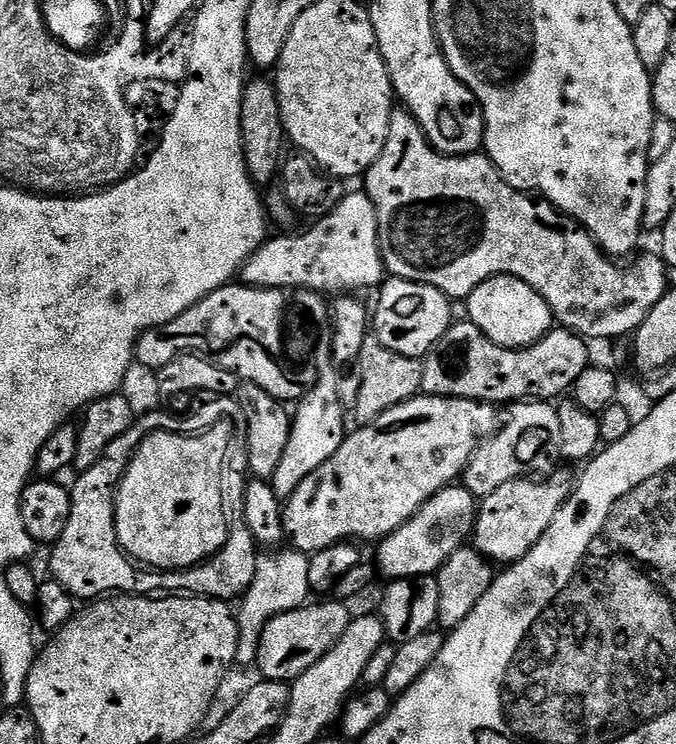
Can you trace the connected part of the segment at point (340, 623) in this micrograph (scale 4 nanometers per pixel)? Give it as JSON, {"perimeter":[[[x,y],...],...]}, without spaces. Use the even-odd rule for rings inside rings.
{"perimeter":[[[328,598],[325,604],[308,602],[304,607],[292,609],[288,613],[280,613],[270,618],[262,630],[258,642],[258,652],[255,667],[260,667],[259,675],[266,680],[291,682],[298,679],[318,658],[322,658],[346,634],[346,626],[354,619],[353,613],[348,613],[349,605],[336,598]]]}

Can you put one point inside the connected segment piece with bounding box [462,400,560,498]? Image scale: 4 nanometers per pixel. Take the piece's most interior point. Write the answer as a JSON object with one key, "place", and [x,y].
{"place":[530,421]}

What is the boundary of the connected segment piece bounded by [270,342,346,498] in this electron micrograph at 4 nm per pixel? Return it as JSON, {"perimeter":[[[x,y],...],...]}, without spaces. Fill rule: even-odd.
{"perimeter":[[[321,342],[316,345],[314,353],[316,365],[315,371],[318,373],[315,384],[311,390],[304,395],[304,399],[295,405],[294,415],[291,417],[292,433],[290,442],[286,442],[286,454],[282,454],[282,462],[278,462],[278,470],[274,470],[270,481],[272,489],[277,496],[287,498],[291,496],[301,482],[310,473],[318,470],[322,462],[326,462],[342,446],[346,435],[344,429],[344,415],[346,409],[338,398],[338,373],[336,367],[332,365],[332,349],[327,343]]]}

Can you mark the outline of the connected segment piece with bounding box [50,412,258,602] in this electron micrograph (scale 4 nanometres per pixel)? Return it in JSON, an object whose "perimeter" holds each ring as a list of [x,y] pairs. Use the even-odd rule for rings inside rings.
{"perimeter":[[[152,412],[149,416],[137,415],[132,421],[130,430],[114,438],[110,446],[106,446],[103,456],[90,470],[79,473],[75,478],[76,485],[71,485],[70,518],[66,522],[66,530],[51,545],[52,566],[51,579],[62,585],[69,594],[85,602],[95,601],[105,594],[120,594],[123,588],[132,588],[132,584],[140,584],[140,588],[153,588],[156,594],[166,594],[169,588],[178,588],[182,594],[190,596],[206,596],[210,600],[235,601],[243,596],[254,579],[258,545],[250,534],[243,515],[236,514],[229,519],[226,542],[203,563],[183,571],[157,571],[153,576],[140,576],[136,580],[136,572],[132,572],[131,559],[120,560],[119,542],[115,532],[116,492],[120,480],[127,472],[132,458],[132,446],[136,446],[137,433],[143,428],[156,429],[161,425],[164,429],[181,429],[185,421],[170,413]]]}

